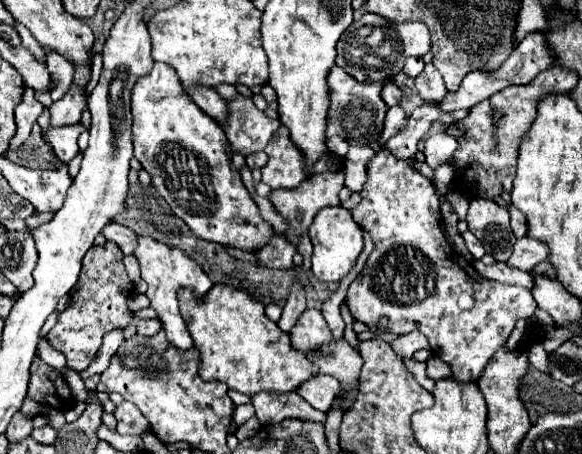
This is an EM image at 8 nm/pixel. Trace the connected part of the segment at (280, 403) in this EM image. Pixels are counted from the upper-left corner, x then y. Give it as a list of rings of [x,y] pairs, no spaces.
[[[261,392],[251,398],[257,418],[261,424],[277,424],[289,418],[299,418],[299,420],[309,420],[309,422],[321,422],[325,424],[327,414],[317,412],[307,400],[297,396],[297,392],[289,394],[267,394]]]

